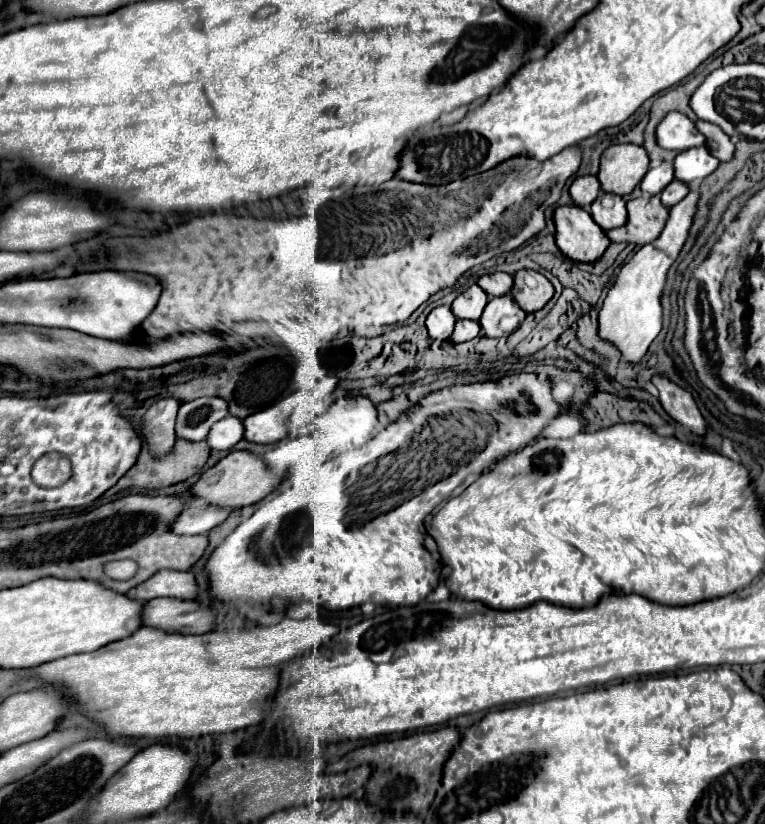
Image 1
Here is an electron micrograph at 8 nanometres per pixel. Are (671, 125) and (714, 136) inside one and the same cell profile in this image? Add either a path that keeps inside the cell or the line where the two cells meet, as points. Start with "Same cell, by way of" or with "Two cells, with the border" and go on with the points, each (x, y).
Two cells, with the border (695, 120), (696, 126), (699, 128), (699, 131), (705, 136), (705, 145)

